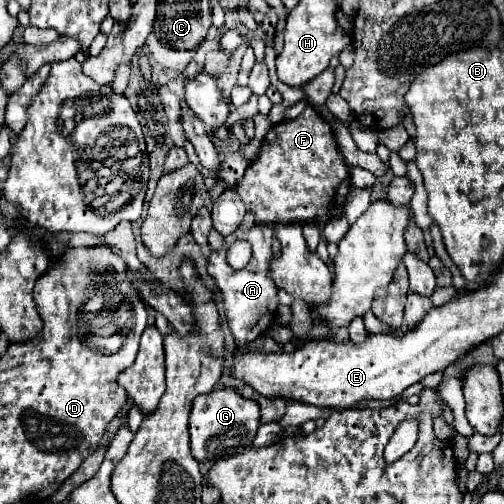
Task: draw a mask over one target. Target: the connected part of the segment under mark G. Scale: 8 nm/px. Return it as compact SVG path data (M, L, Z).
M220 388L208 394L200 394L194 398L192 412L190 412L190 438L192 432L202 432L204 436L196 436L192 442L192 456L200 464L212 466L218 458L228 458L240 454L252 446L256 430L260 426L260 406L254 400L242 398L234 388Z

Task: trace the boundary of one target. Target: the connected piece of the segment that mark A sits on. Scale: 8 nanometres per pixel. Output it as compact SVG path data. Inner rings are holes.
M252 226L244 234L246 242L252 244L252 258L242 270L234 270L228 260L226 252L234 244L234 234L226 236L224 246L220 250L212 250L212 256L208 260L208 274L216 280L222 298L224 298L224 314L228 318L228 326L236 338L238 344L248 344L256 340L274 320L276 308L278 308L278 298L276 298L276 284L270 276L270 262L272 262L272 250L270 250L270 240L272 240L272 226Z

